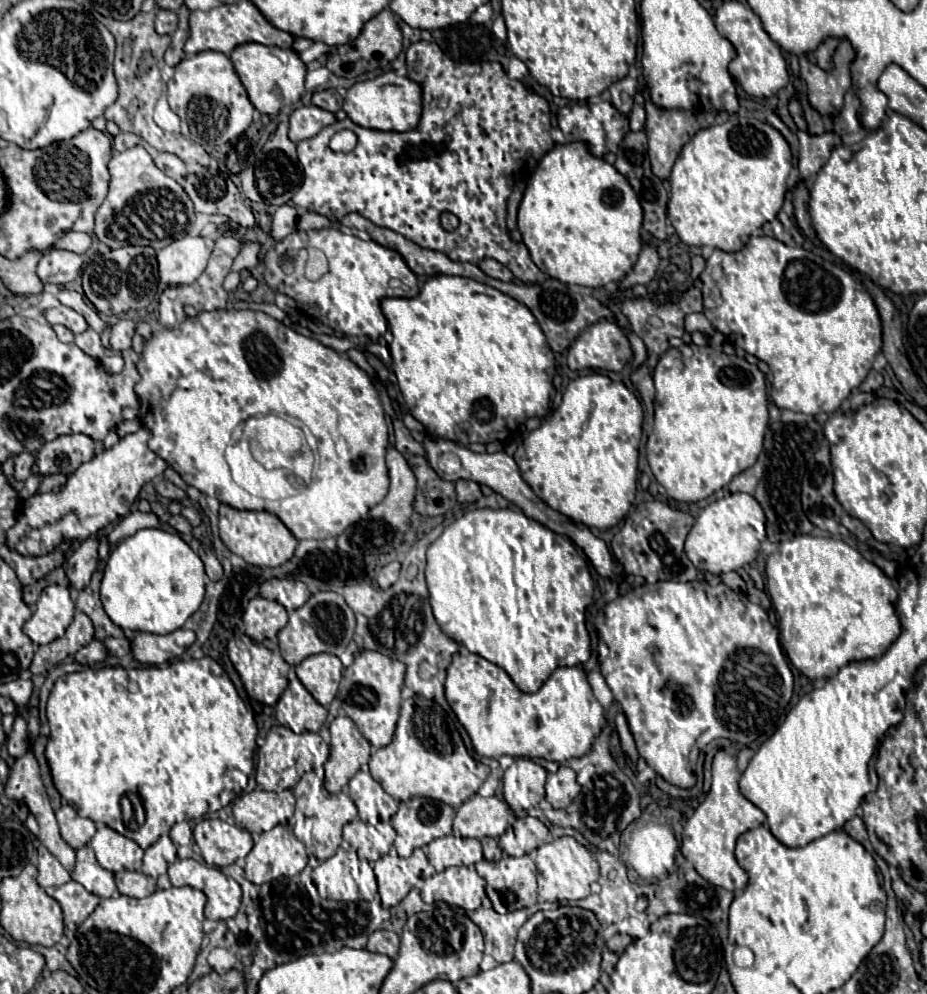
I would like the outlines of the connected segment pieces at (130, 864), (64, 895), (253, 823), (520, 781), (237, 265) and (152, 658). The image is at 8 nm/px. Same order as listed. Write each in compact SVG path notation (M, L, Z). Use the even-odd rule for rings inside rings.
M103 823L97 825L97 833L91 839L91 847L97 855L97 861L101 867L107 871L139 871L141 869L141 859L143 859L143 849L119 835L117 831L105 827Z
M69 881L69 883L53 889L51 895L59 901L59 905L63 909L63 915L65 915L65 935L67 937L71 937L77 931L77 927L93 913L93 909L99 903L99 897L89 893L77 881Z
M255 789L251 793L241 795L233 801L233 817L239 827L247 831L269 831L279 823L287 823L293 813L295 797L291 791L287 795L269 793L263 789ZM289 795L289 797L287 797Z
M515 759L515 763L505 771L503 795L509 807L517 811L527 811L535 807L545 797L547 771L531 759Z
M245 243L245 247L241 249L239 257L237 257L235 263L233 263L233 271L241 271L241 269L255 267L255 265L259 263L257 253L259 253L259 245L257 245L257 243Z
M177 629L167 635L137 633L133 637L133 657L147 665L161 665L169 659L183 655L195 641L195 631Z

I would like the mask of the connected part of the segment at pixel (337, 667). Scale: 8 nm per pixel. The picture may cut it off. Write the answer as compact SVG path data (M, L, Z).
M331 653L311 655L295 667L299 681L323 707L327 707L337 695L341 671L343 671L343 665L339 657Z

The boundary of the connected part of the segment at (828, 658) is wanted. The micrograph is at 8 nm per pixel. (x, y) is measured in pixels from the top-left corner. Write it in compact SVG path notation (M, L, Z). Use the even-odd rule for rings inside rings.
M797 535L781 541L767 557L767 593L777 611L779 641L791 663L809 679L833 677L851 661L881 657L901 633L895 613L897 589L891 579L857 549L835 537Z

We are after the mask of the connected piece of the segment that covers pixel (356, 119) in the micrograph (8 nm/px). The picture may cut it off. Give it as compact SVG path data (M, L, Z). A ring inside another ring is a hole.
M387 71L375 79L361 81L349 87L343 101L343 111L353 123L361 127L381 131L409 131L417 127L421 119L421 101L421 85L417 85L409 77L397 75L395 71Z

